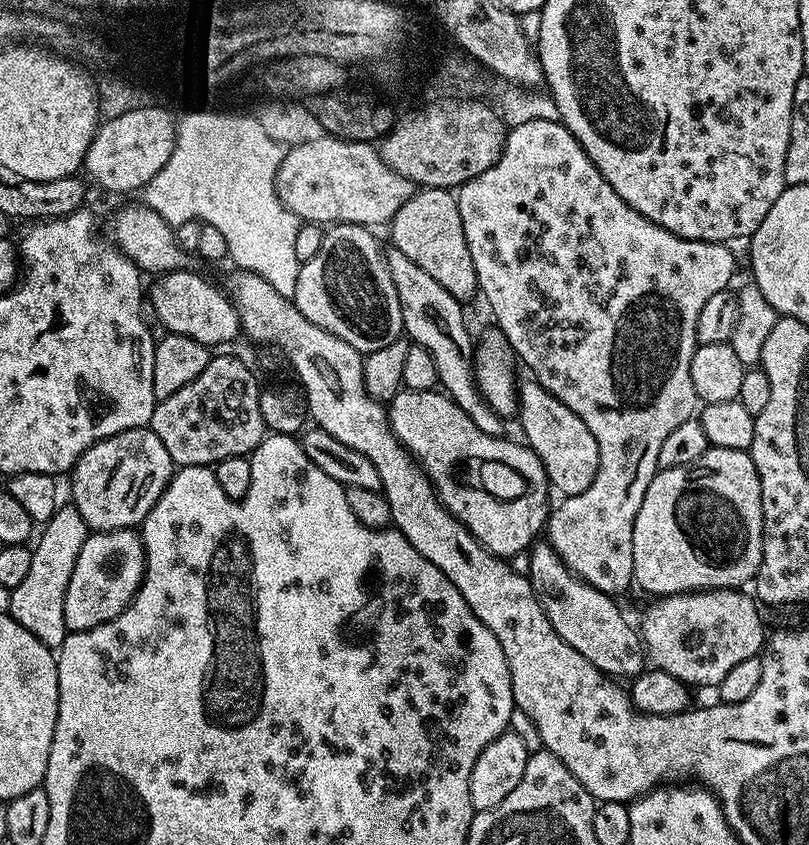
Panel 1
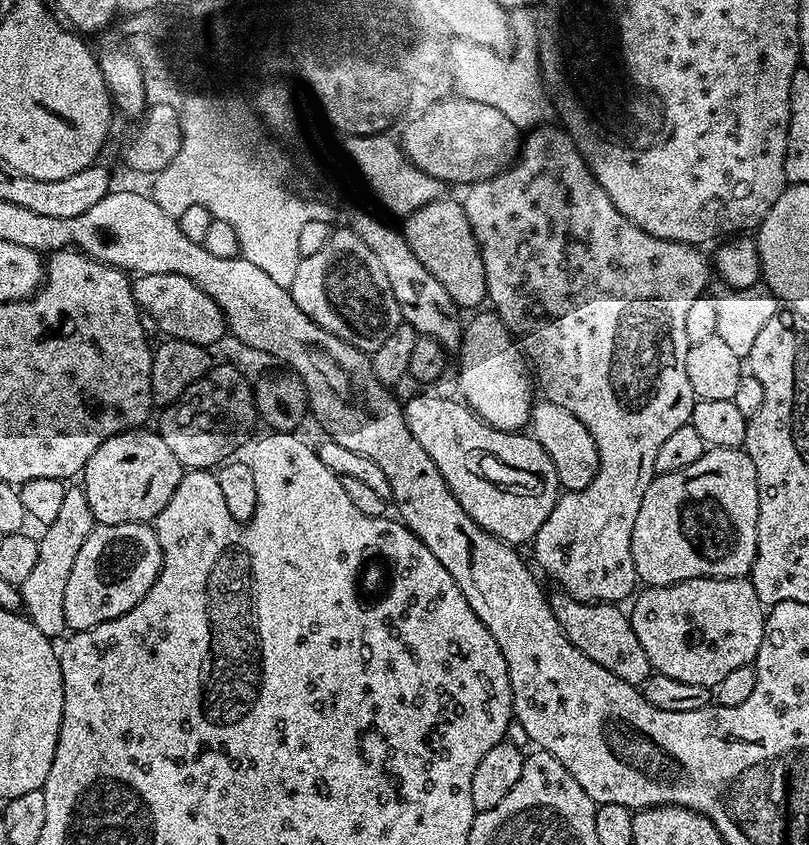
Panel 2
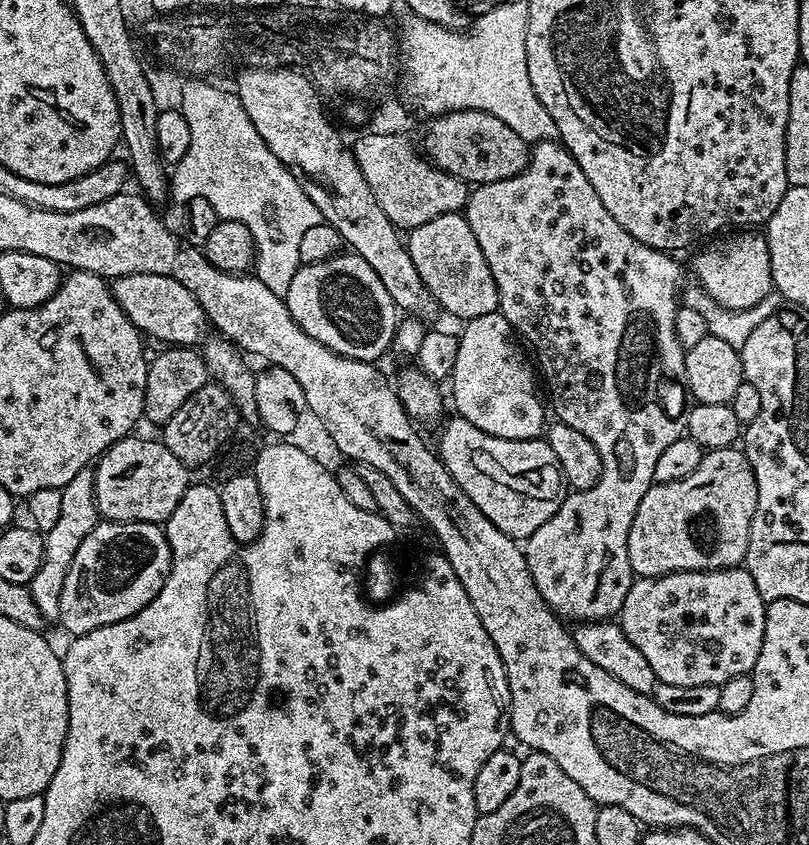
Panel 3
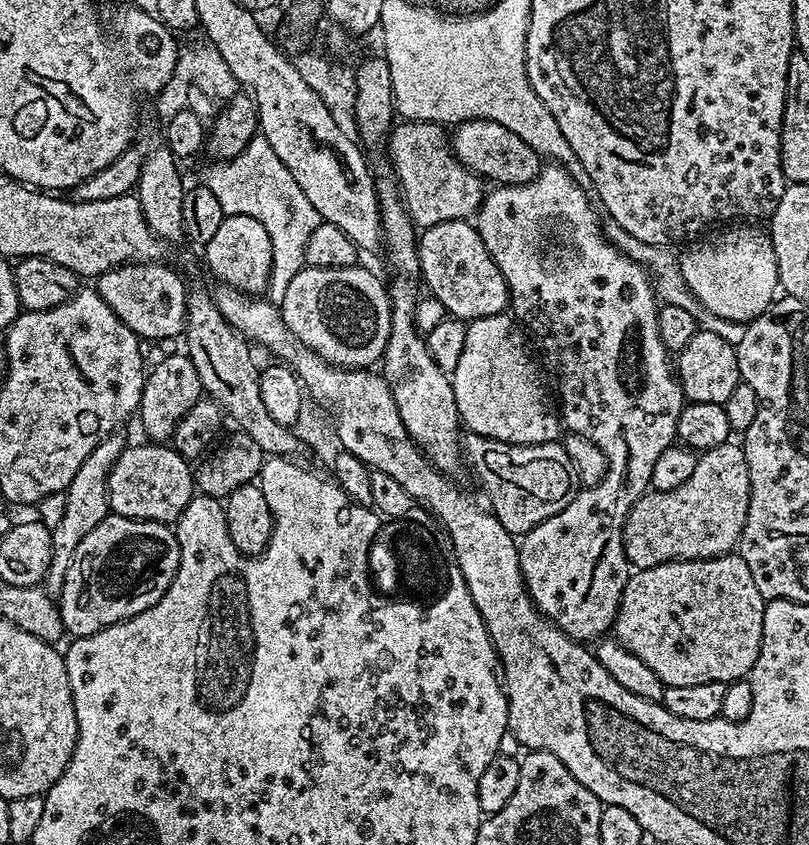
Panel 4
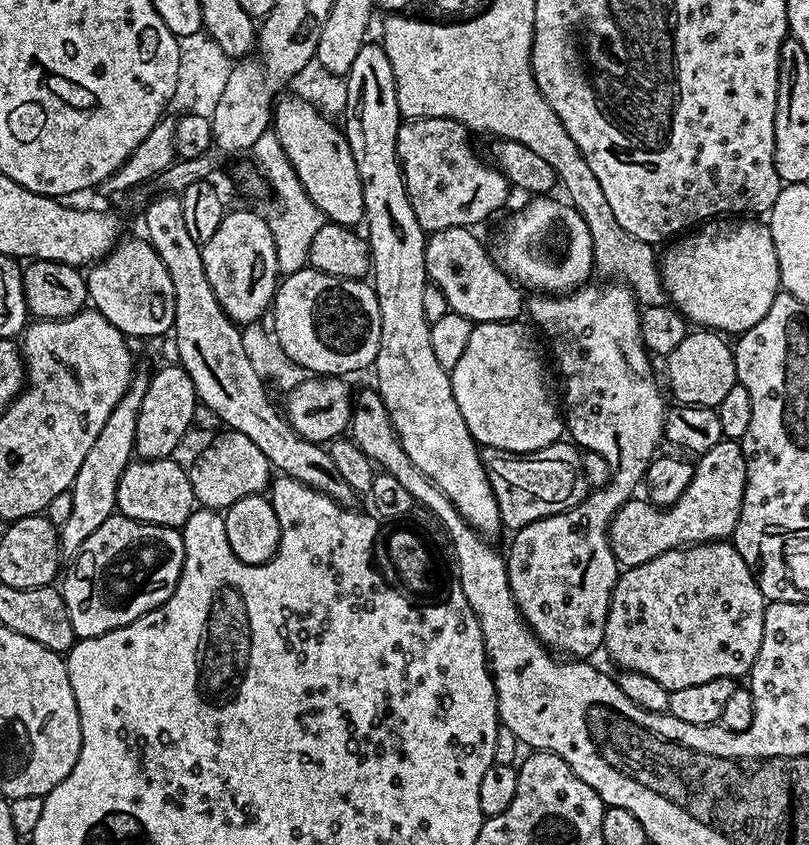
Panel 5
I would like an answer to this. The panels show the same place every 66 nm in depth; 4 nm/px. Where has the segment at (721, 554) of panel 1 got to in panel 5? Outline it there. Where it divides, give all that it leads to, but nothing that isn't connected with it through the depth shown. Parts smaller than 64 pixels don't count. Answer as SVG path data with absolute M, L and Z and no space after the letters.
M723 439L695 461L690 486L686 486L682 498L668 509L658 510L647 499L633 498L613 514L608 527L608 541L616 563L621 569L633 568L675 548L708 544L712 540L727 541L738 522L745 490L744 449L737 441Z

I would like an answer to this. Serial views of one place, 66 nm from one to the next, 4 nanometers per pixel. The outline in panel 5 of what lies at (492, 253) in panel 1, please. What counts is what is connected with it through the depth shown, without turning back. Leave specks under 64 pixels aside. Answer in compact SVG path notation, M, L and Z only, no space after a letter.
M608 282L605 288L592 288L593 286L585 286L575 292L567 294L536 294L533 300L529 299L526 304L527 315L532 315L531 323L538 327L544 328L544 332L548 335L548 340L552 343L552 352L556 355L556 360L560 363L560 372L564 375L564 404L562 400L562 412L566 417L566 432L570 437L571 443L579 446L581 449L593 448L595 455L601 461L616 460L616 473L609 478L608 484L604 484L600 489L589 491L586 499L582 501L577 508L571 508L565 512L559 512L553 516L542 518L538 522L530 522L526 526L515 529L512 545L509 546L508 552L506 548L506 559L508 561L508 577L510 578L510 590L514 594L514 602L518 606L518 610L522 614L522 618L528 623L528 629L535 634L537 638L543 642L545 648L556 654L563 654L568 658L592 658L592 655L598 653L604 647L604 635L606 634L606 618L610 610L610 602L614 594L614 586L616 579L621 574L621 567L616 563L614 554L610 550L610 542L608 541L608 527L612 521L612 516L616 513L625 502L633 499L637 495L638 489L644 483L644 475L650 466L650 462L657 455L656 447L662 444L664 440L664 418L666 415L666 403L664 404L664 396L660 393L658 385L652 381L652 364L650 353L644 342L644 335L640 333L640 314L641 309L638 307L638 301L632 294L632 289L627 284L619 282Z

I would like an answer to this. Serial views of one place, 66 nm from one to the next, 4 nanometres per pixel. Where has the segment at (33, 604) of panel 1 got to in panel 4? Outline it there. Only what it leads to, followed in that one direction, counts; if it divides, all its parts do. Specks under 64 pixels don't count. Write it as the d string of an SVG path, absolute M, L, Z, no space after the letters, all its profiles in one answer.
M120 434L107 436L102 442L98 442L98 446L94 446L94 450L86 458L86 462L82 462L82 466L78 466L78 474L74 474L70 486L65 491L66 512L58 526L51 529L52 557L42 581L44 591L53 598L60 595L62 586L66 582L66 570L70 570L70 562L74 562L74 550L78 550L82 538L86 538L86 534L90 534L90 530L94 530L94 526L98 526L98 522L102 522L110 515L108 479L114 462L118 462L125 447L126 441L120 437Z

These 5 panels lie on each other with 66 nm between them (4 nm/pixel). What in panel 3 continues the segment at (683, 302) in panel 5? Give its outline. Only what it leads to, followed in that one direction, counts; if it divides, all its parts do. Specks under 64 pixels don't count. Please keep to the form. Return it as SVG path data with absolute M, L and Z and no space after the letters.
M736 230L705 243L696 256L696 276L699 287L727 308L746 310L773 291L768 241L756 230Z

